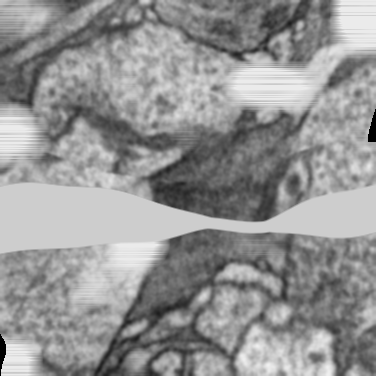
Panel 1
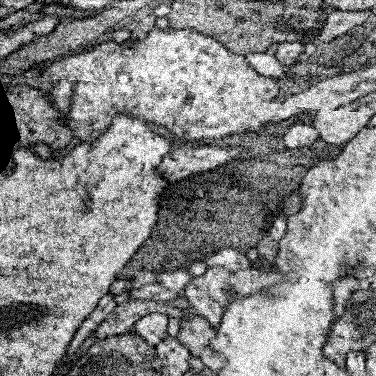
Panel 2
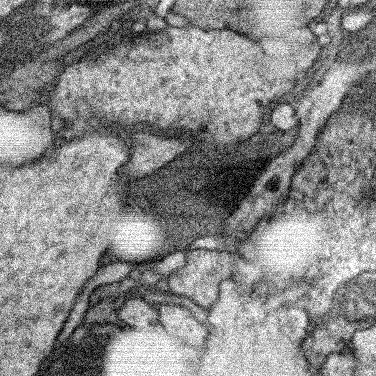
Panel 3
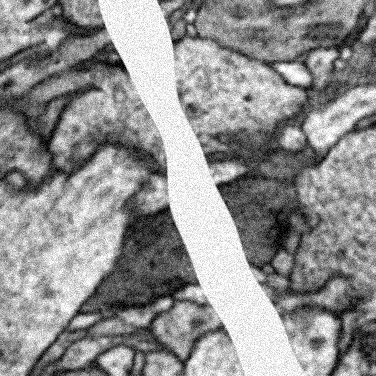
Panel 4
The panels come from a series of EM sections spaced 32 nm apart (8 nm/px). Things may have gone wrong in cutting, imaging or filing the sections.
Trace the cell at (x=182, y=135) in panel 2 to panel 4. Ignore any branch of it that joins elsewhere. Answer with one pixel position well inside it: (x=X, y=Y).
(x=200, y=88)

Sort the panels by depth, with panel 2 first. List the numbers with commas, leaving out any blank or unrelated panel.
2, 4, 1, 3

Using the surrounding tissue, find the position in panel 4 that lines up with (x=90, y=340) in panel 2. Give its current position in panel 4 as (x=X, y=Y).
(x=48, y=374)

